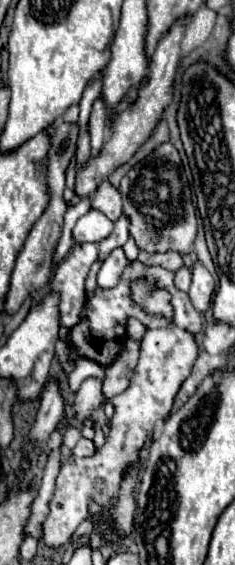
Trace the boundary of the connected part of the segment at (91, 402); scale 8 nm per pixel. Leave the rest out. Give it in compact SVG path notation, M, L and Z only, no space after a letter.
M86 378L82 382L82 386L76 392L74 404L72 404L74 414L72 414L72 418L66 420L68 426L80 430L84 420L88 420L100 406L104 406L106 398L104 398L102 386L104 386L104 378Z

